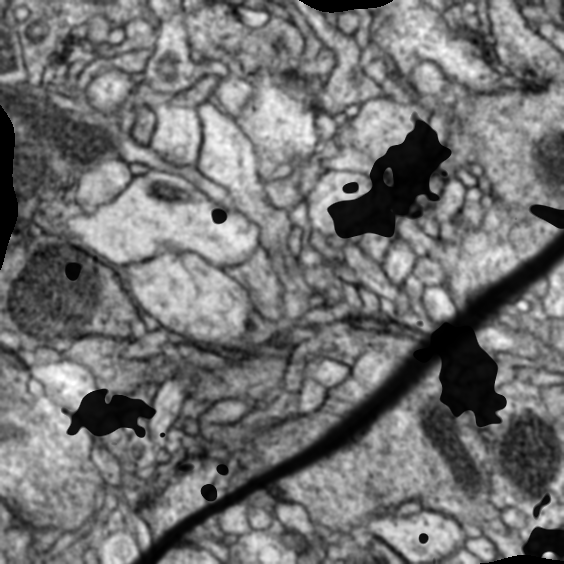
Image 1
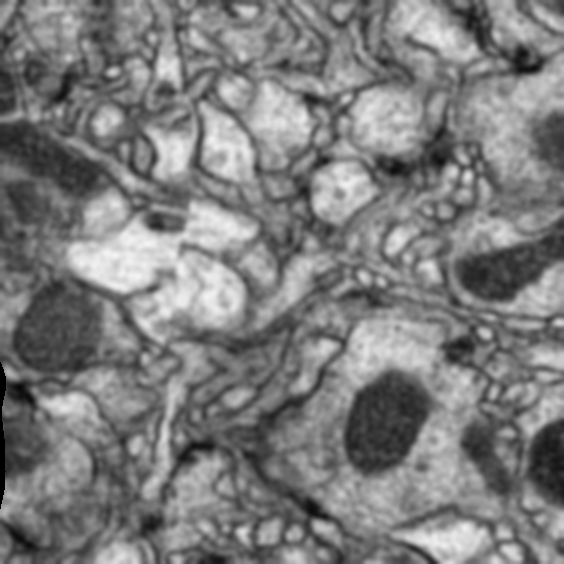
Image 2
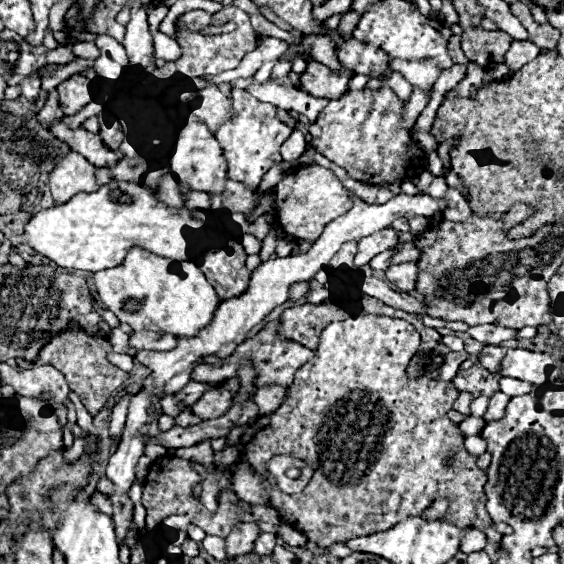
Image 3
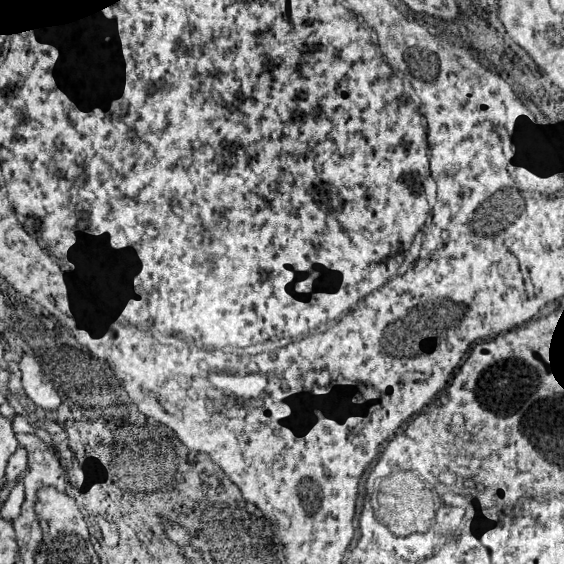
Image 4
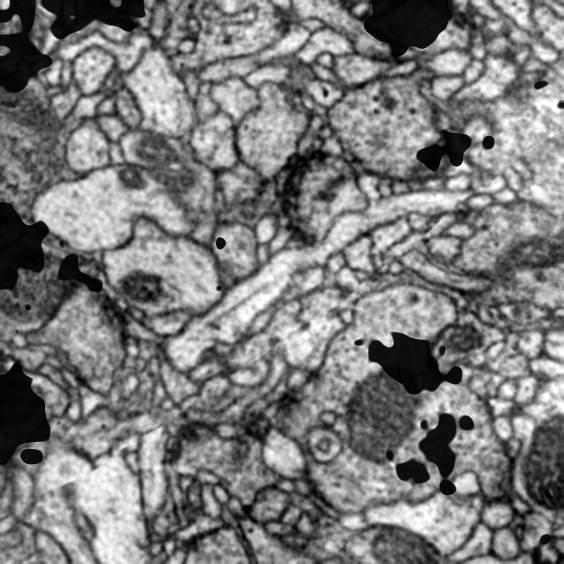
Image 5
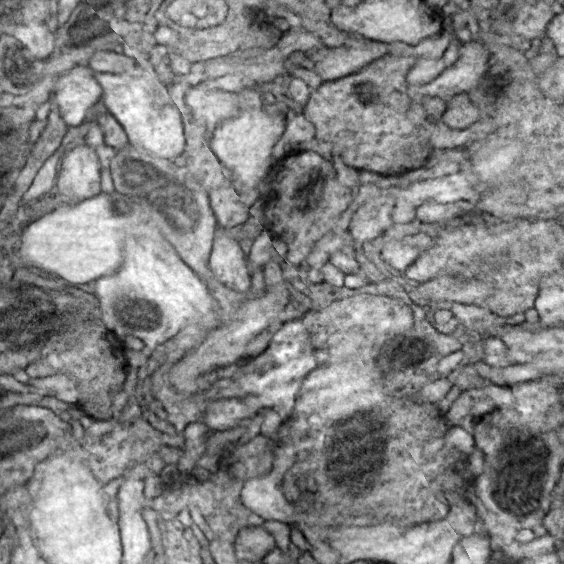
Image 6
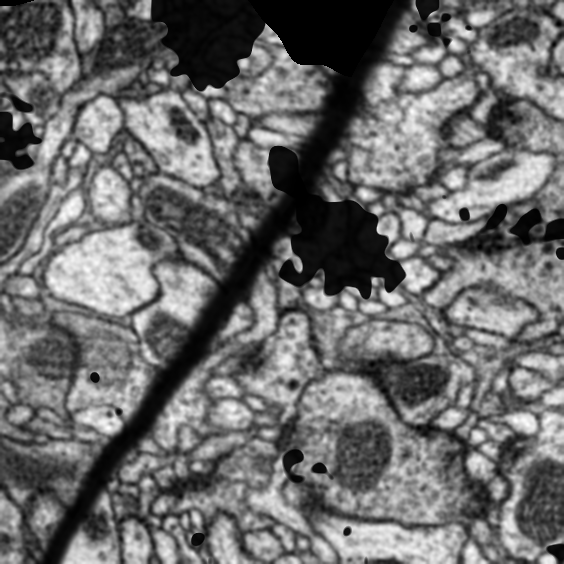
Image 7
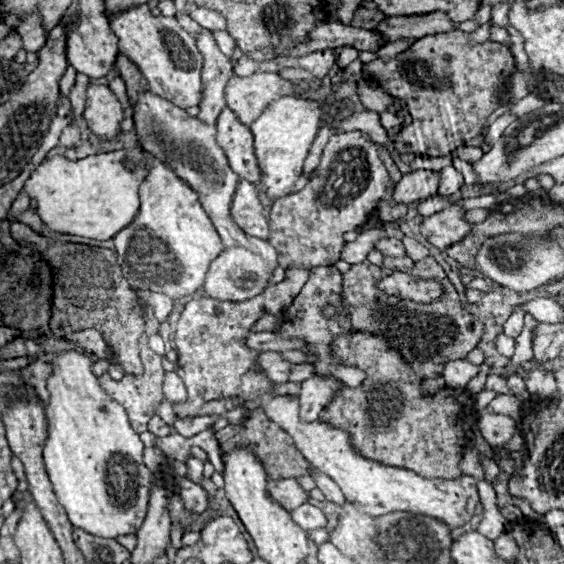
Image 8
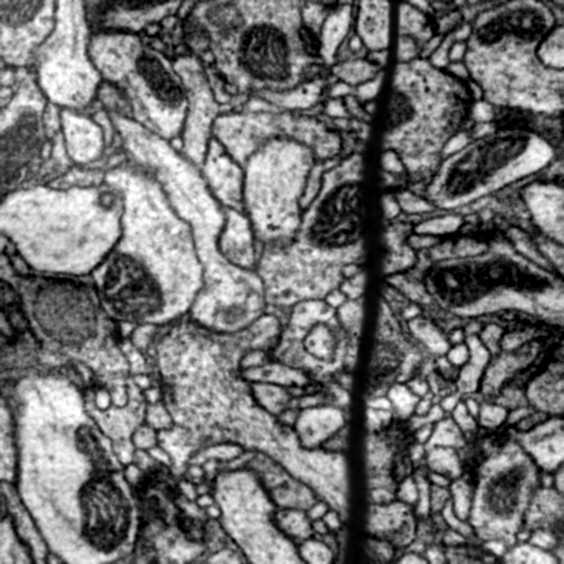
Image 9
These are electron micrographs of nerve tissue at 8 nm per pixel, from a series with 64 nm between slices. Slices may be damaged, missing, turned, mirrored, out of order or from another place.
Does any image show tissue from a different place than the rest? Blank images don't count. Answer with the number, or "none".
4

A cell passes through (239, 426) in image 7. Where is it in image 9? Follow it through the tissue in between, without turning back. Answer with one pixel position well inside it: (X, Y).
(270, 397)

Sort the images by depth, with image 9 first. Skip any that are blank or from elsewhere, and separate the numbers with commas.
9, 8, 7, 6, 5, 3, 2, 1

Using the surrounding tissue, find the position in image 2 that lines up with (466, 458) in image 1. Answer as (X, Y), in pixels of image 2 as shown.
(500, 467)

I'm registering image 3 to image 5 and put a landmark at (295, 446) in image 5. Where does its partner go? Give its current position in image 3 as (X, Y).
(266, 476)

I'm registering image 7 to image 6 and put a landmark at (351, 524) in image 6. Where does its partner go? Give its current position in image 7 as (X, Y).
(357, 528)

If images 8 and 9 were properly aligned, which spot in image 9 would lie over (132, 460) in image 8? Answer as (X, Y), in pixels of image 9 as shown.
(116, 495)

